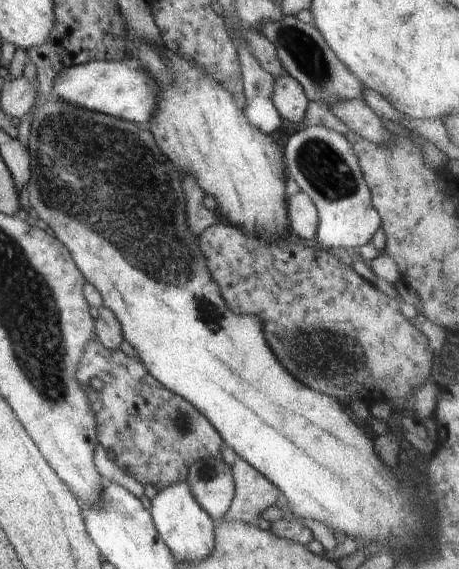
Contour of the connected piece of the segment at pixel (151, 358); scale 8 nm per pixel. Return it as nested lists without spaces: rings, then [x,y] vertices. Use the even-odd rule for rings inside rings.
[[[51,95],[45,104],[36,109],[31,121],[30,133],[28,149],[31,175],[27,183],[30,204],[35,208],[39,217],[53,229],[57,239],[65,247],[69,247],[83,277],[99,289],[99,293],[103,295],[103,303],[117,315],[121,329],[123,329],[123,337],[137,351],[148,372],[161,385],[179,393],[181,397],[189,399],[197,409],[201,409],[203,415],[213,423],[213,427],[225,439],[225,445],[229,445],[241,459],[245,459],[249,465],[259,469],[273,485],[277,485],[280,491],[285,493],[285,497],[289,501],[289,511],[293,509],[295,515],[321,521],[327,527],[337,529],[339,533],[345,533],[345,535],[359,535],[359,537],[369,537],[369,539],[395,537],[395,539],[399,539],[403,549],[409,547],[413,543],[415,535],[425,527],[425,523],[417,521],[417,507],[413,507],[411,491],[399,487],[399,483],[391,477],[391,471],[375,455],[373,443],[365,437],[365,433],[355,423],[349,423],[349,417],[341,411],[341,407],[337,405],[335,399],[331,399],[327,395],[319,395],[319,393],[303,387],[299,381],[295,381],[279,365],[279,361],[273,357],[273,353],[269,351],[269,347],[263,339],[261,321],[257,317],[237,317],[235,313],[231,313],[227,309],[225,301],[221,299],[221,295],[217,291],[217,284],[208,272],[197,239],[193,239],[193,235],[189,233],[189,229],[185,225],[185,203],[183,203],[185,195],[181,189],[181,173],[175,171],[173,163],[169,163],[163,157],[163,153],[159,153],[159,147],[155,145],[151,133],[147,129],[141,129],[133,123],[127,123],[127,121],[121,121],[115,117],[77,109],[75,105],[67,105],[67,102],[56,100],[54,95]]]

